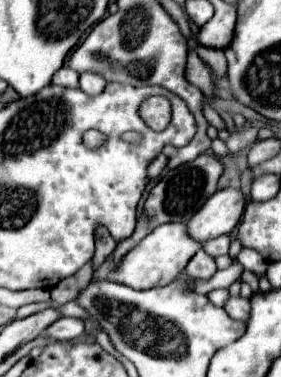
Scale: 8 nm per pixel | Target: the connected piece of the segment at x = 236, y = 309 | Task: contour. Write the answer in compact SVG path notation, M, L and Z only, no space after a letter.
M230 296L228 302L226 302L226 306L224 306L224 310L228 312L230 318L246 324L248 322L248 314L250 314L250 302L246 298L234 298L234 296Z

